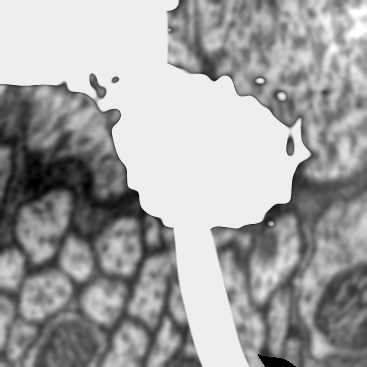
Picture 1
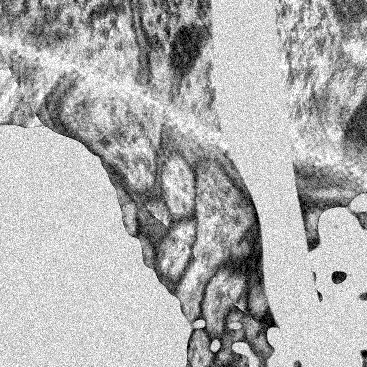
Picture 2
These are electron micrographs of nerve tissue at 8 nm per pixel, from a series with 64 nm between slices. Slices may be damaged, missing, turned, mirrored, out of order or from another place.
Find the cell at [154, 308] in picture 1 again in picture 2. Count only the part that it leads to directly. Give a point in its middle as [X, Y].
[188, 301]

